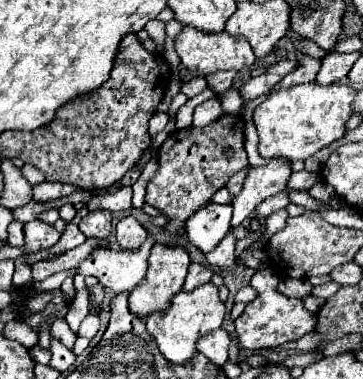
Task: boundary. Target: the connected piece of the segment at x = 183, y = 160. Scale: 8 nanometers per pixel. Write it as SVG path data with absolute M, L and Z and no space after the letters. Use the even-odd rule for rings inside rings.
M223 114L209 126L175 130L159 148L159 170L155 178L147 184L145 200L169 218L171 236L181 236L185 232L185 222L189 220L189 216L207 206L211 202L211 196L221 190L235 172L247 166L243 128L245 120L241 116ZM223 148L233 148L233 158L225 158Z

